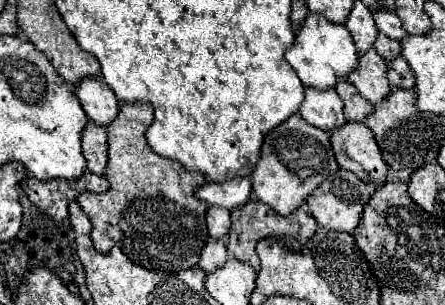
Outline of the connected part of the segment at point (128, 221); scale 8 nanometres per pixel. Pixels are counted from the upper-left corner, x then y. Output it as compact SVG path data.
M147 103L139 105L121 105L119 115L113 119L113 123L107 127L109 137L109 163L105 177L111 183L111 189L107 193L83 193L77 203L87 213L87 217L93 223L91 239L99 253L109 253L111 247L121 247L121 251L137 265L145 269L161 269L161 271L185 271L197 265L201 257L201 249L207 245L207 225L205 225L205 213L207 203L195 197L195 191L207 183L207 179L201 173L187 173L179 169L169 159L163 159L155 153L151 153L145 131L153 123L153 107Z

